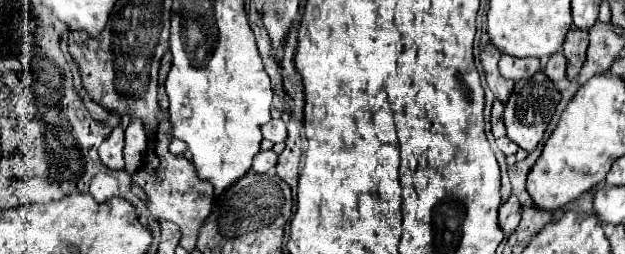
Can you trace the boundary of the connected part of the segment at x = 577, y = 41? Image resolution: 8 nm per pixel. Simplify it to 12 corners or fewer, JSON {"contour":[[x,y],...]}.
{"contour":[[570,29],[562,45],[572,81],[586,61],[588,31]]}

